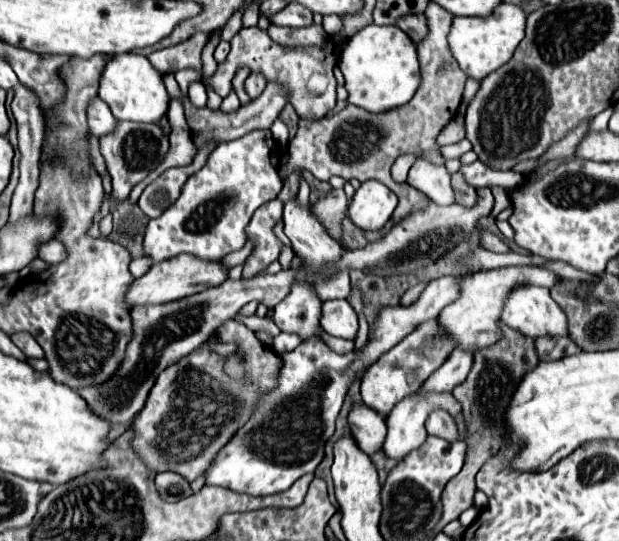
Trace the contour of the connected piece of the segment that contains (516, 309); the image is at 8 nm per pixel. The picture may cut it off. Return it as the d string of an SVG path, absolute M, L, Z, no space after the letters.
M514 287L506 297L502 321L532 339L540 335L568 335L566 315L544 287Z

